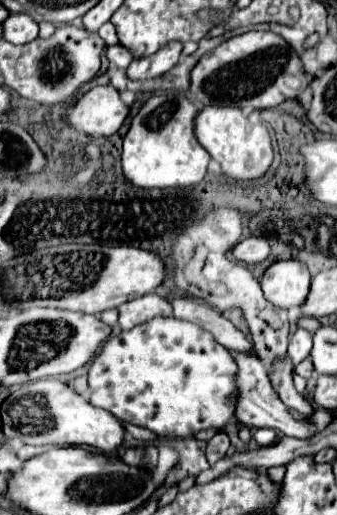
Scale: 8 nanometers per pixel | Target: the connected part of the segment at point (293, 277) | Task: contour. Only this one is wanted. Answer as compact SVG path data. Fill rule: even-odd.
M285 259L267 267L261 277L265 299L277 307L299 307L309 293L309 269L303 261Z

